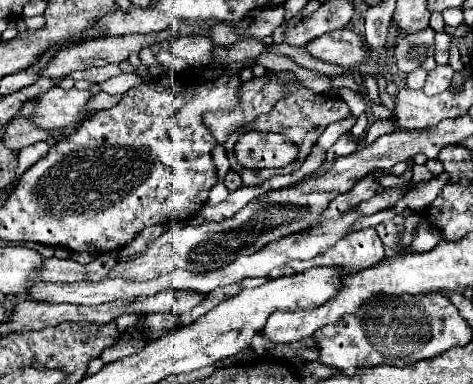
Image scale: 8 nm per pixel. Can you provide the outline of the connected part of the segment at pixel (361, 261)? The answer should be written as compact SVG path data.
M368 227L362 231L350 233L346 241L338 241L334 249L328 249L316 259L310 259L310 261L294 259L294 261L288 261L288 265L296 273L302 273L314 266L338 266L344 273L352 273L352 271L360 271L376 265L382 257L384 257L384 243L380 241L376 229Z

